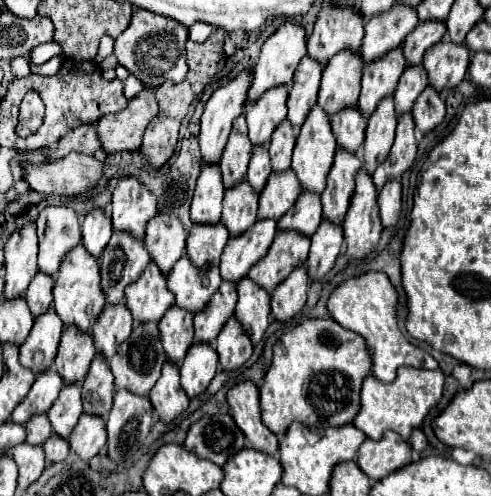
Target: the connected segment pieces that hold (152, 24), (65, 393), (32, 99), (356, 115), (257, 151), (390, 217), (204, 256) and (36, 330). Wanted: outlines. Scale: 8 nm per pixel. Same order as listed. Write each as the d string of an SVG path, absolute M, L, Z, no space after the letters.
M136 10L132 14L130 26L116 38L114 56L118 64L122 64L130 74L142 80L148 88L158 88L164 82L182 82L188 66L186 66L186 42L188 28L180 26L180 22L172 22L172 18L160 18L160 14L148 14L148 10Z
M64 386L52 404L52 410L48 410L48 418L52 422L52 430L60 434L62 438L68 438L74 430L78 418L82 414L82 398L80 398L80 386Z
M28 92L20 104L16 134L30 136L42 126L42 122L44 122L44 102L36 92Z
M352 106L352 110L340 110L336 118L332 118L332 132L338 140L338 146L356 152L364 142L364 130L366 130L366 118L360 114L358 106Z
M254 146L252 150L252 162L248 166L248 174L246 174L246 180L252 184L252 188L256 192L260 192L272 172L272 166L270 166L270 156L268 156L268 150L266 148L260 148L260 146Z
M388 180L384 184L384 188L378 192L378 204L380 204L380 218L384 226L394 226L398 216L400 216L400 208L402 208L402 186L398 180Z
M216 222L216 226L192 226L188 236L188 258L196 268L206 270L208 266L220 264L220 254L228 242L228 230L224 230L224 222Z
M52 310L36 316L24 346L20 346L22 366L30 368L34 374L48 370L56 358L62 330L64 324L56 318L56 314L52 314Z

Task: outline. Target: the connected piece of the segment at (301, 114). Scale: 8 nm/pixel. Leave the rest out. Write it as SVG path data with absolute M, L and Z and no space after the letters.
M304 56L294 72L294 82L288 96L288 120L292 126L300 128L308 110L316 104L318 86L320 86L322 66L312 56Z

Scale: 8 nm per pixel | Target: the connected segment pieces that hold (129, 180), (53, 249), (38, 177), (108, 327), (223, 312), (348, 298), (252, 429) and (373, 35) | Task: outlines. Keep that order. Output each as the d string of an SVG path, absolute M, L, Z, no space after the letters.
M122 176L112 194L112 224L142 238L148 220L158 212L156 196L136 176Z
M46 206L38 218L38 268L50 276L56 276L66 252L82 240L82 230L74 208Z
M72 152L54 162L24 164L24 180L34 192L44 196L76 196L94 188L102 178L102 162L94 156Z
M124 302L118 306L104 306L100 312L100 318L92 324L92 338L96 344L96 350L102 352L106 358L112 358L120 344L130 336L132 332L132 314L128 314L128 308Z
M220 284L220 290L212 296L212 302L208 302L208 308L204 308L200 314L194 314L196 340L212 342L218 336L224 322L234 314L234 306L238 300L236 296L236 284Z
M364 272L356 278L340 282L328 298L330 316L344 328L360 334L372 354L372 374L380 382L392 382L400 366L436 370L438 362L418 346L412 346L396 324L396 290L384 272Z
M242 380L226 392L226 402L232 410L236 426L244 432L248 444L256 450L264 450L266 454L276 454L278 438L260 420L258 386L250 380Z
M392 4L388 14L378 14L366 22L366 36L360 46L364 62L372 62L386 54L388 50L400 46L408 32L418 24L416 10L404 10L404 6Z

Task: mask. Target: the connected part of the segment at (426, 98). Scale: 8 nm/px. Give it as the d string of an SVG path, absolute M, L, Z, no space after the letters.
M432 86L424 88L420 98L416 98L416 106L412 108L412 116L420 132L422 134L430 132L434 126L438 126L444 120L444 114L446 114L446 106L440 100L438 92L432 90Z

